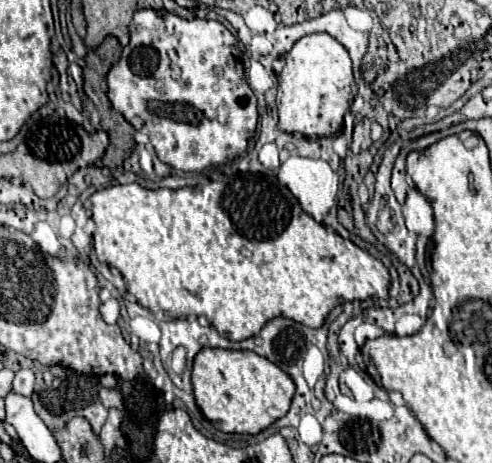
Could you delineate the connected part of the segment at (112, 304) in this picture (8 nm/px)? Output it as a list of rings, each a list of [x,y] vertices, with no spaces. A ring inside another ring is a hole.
[[[106,299],[104,303],[102,303],[102,307],[100,307],[100,311],[102,311],[102,319],[106,321],[106,323],[116,323],[118,321],[118,309],[120,309],[120,305],[118,305],[118,301],[116,299]]]

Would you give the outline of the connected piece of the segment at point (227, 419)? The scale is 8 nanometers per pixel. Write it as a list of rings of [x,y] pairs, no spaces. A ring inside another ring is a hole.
[[[202,349],[194,357],[192,389],[204,417],[224,433],[258,435],[284,417],[294,397],[294,381],[268,359],[252,351]]]

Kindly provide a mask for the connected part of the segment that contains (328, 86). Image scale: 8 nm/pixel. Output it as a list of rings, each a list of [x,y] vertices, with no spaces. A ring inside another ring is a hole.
[[[314,33],[298,39],[294,47],[284,55],[284,69],[280,73],[280,83],[278,83],[278,95],[276,95],[276,105],[278,105],[278,129],[286,133],[302,133],[306,137],[328,137],[340,131],[344,123],[344,115],[350,109],[352,103],[352,83],[354,83],[352,61],[344,45],[340,45],[334,37],[326,33]]]

